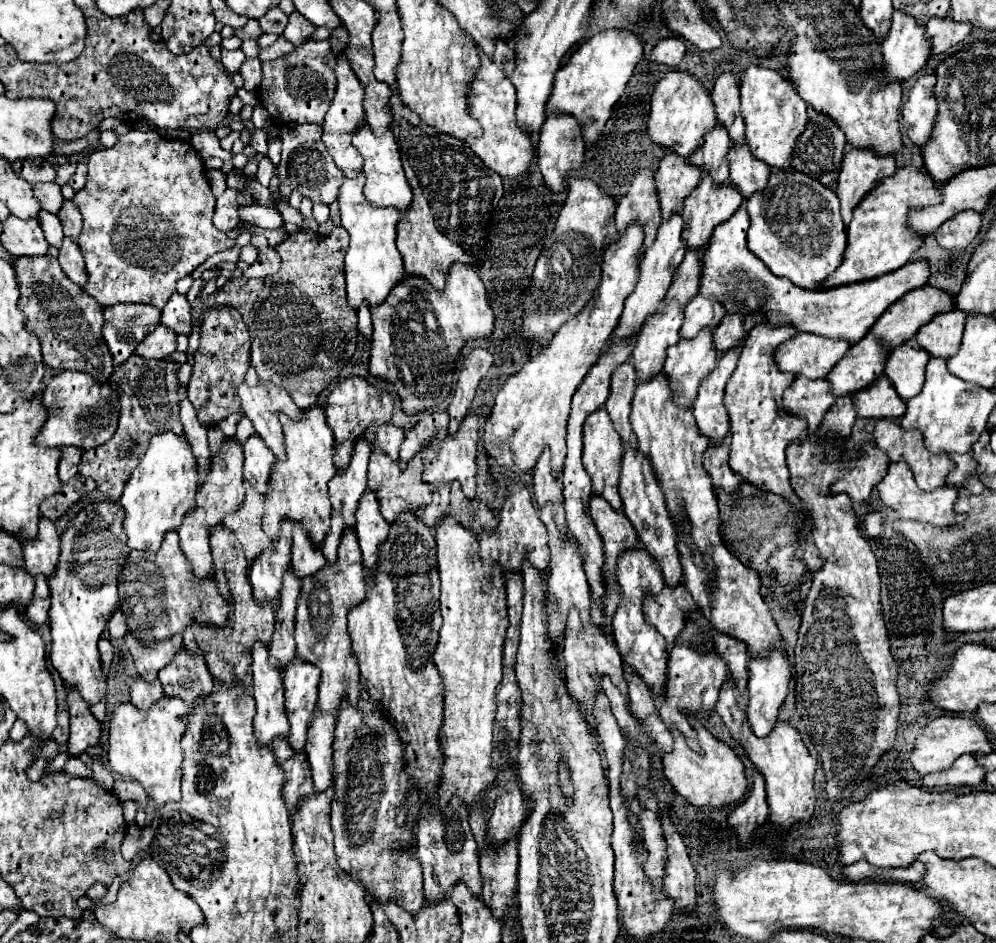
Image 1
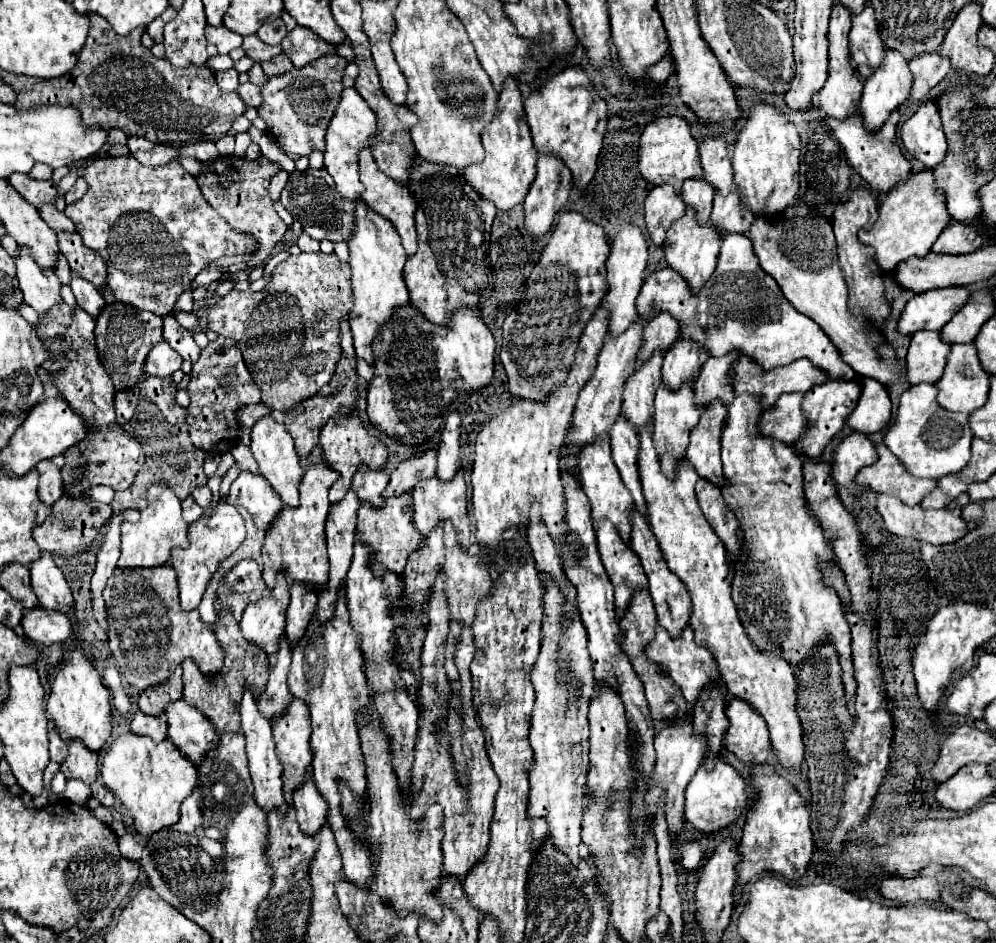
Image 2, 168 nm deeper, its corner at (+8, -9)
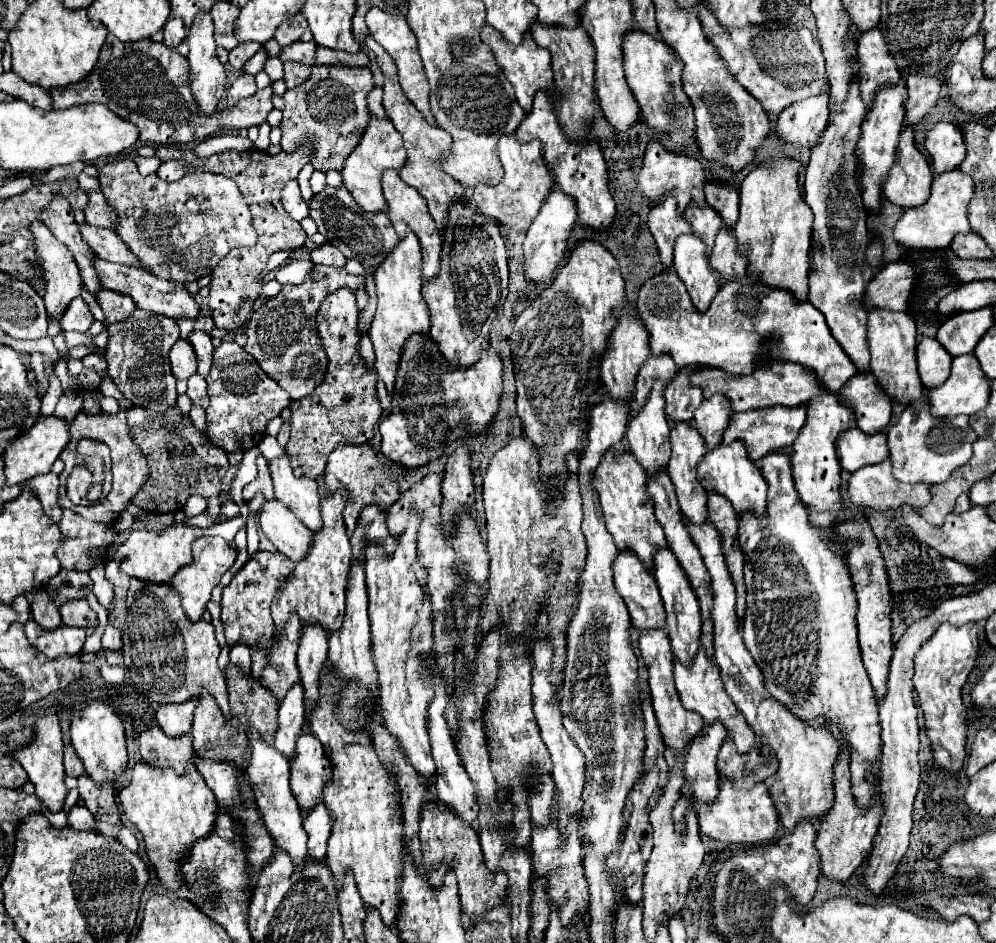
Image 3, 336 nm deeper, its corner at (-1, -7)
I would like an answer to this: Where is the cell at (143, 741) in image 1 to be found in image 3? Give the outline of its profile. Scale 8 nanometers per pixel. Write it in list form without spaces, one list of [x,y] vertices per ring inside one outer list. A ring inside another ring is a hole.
[[[191,760],[181,774],[177,774],[175,768],[157,768],[147,762],[137,762],[131,770],[129,784],[119,790],[119,800],[127,818],[143,834],[147,856],[155,866],[159,880],[167,888],[175,888],[177,882],[181,882],[179,862],[185,860],[197,838],[207,836],[213,830],[217,802],[211,788]]]

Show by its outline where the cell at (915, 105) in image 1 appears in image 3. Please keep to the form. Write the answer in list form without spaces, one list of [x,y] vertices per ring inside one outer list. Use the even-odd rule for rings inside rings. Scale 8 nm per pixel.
[[[937,122],[927,130],[925,150],[933,158],[933,170],[937,174],[955,170],[965,158],[965,144],[961,130],[951,122]]]

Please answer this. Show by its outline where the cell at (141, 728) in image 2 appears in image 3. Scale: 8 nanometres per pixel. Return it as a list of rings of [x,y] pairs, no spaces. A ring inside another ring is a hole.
[[[159,726],[147,728],[141,736],[141,758],[147,764],[157,764],[161,768],[177,768],[177,772],[181,772],[181,768],[185,766],[185,762],[191,758],[193,754],[193,746],[191,746],[191,736],[183,734],[177,738],[167,736]]]

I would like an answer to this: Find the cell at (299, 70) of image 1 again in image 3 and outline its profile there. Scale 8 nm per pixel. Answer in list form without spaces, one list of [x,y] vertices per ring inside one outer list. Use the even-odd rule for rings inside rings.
[[[313,66],[311,76],[283,94],[283,122],[281,122],[281,148],[285,152],[299,150],[301,136],[313,136],[311,148],[311,164],[317,170],[341,170],[345,156],[349,156],[349,148],[357,144],[357,136],[361,136],[361,128],[369,118],[367,110],[367,94],[375,86],[373,74],[369,68],[349,68],[349,66]]]

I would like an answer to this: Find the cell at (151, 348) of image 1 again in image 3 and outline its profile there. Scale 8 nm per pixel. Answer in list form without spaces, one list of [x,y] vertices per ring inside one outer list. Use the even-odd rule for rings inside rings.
[[[177,340],[175,346],[169,350],[171,370],[177,380],[187,380],[197,370],[197,358],[193,348],[187,344],[187,340]]]

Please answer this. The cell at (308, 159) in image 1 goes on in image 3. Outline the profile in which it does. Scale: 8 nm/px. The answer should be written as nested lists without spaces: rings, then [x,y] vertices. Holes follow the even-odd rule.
[[[325,186],[323,192],[315,194],[309,202],[309,218],[315,220],[317,230],[327,238],[327,242],[335,244],[345,258],[355,258],[365,266],[377,266],[377,260],[397,244],[397,232],[393,230],[385,212],[365,212],[353,200],[345,186],[333,188]]]

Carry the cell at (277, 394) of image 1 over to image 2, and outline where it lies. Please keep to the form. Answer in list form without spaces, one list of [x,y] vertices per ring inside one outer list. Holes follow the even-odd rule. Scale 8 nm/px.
[[[270,416],[258,420],[252,428],[252,442],[250,442],[250,450],[252,450],[252,456],[256,458],[258,462],[258,468],[260,468],[260,474],[268,480],[268,484],[278,492],[278,496],[282,498],[284,504],[296,508],[298,506],[298,482],[300,482],[300,476],[304,474],[302,466],[300,466],[300,458],[296,456],[296,450],[294,450],[294,440],[292,436],[286,432],[284,424],[278,424],[274,422]]]

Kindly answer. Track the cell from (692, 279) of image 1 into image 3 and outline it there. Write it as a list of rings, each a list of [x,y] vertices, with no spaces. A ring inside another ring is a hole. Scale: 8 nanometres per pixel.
[[[661,354],[657,358],[649,356],[647,362],[639,368],[639,374],[635,378],[635,402],[633,408],[641,408],[645,404],[645,396],[649,396],[649,388],[653,386],[653,380],[659,378],[663,382],[669,382],[677,372],[677,366],[669,354]]]

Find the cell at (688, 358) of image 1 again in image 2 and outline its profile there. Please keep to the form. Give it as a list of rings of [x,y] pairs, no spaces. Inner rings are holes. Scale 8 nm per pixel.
[[[664,386],[656,392],[656,414],[654,414],[654,444],[660,454],[660,466],[668,478],[676,478],[676,466],[684,458],[684,452],[688,448],[688,434],[692,432],[692,426],[700,420],[702,410],[694,406],[694,388],[682,386],[680,390],[672,392]]]

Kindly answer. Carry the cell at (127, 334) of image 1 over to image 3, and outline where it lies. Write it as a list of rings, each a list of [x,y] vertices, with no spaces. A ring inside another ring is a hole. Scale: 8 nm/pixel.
[[[135,310],[129,318],[109,324],[109,344],[105,348],[107,372],[121,390],[121,394],[133,404],[143,404],[145,408],[155,408],[165,412],[177,400],[175,378],[169,368],[169,348],[179,340],[179,326],[173,318]]]

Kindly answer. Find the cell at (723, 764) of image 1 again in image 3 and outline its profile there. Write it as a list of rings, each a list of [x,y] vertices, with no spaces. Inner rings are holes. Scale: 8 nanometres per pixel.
[[[733,778],[721,780],[719,794],[713,802],[701,804],[697,808],[701,832],[713,840],[721,842],[745,842],[745,844],[761,844],[775,836],[777,832],[777,810],[773,806],[769,788],[763,782],[757,782],[749,790],[741,790],[735,786]]]

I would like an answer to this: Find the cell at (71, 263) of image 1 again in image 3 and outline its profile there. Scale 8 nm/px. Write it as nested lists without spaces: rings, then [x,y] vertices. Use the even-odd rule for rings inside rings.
[[[101,288],[97,292],[97,302],[105,314],[105,322],[117,322],[117,320],[125,320],[125,316],[129,316],[129,312],[135,310],[133,300],[129,300],[129,296],[119,294],[119,292],[109,292],[107,288]]]

